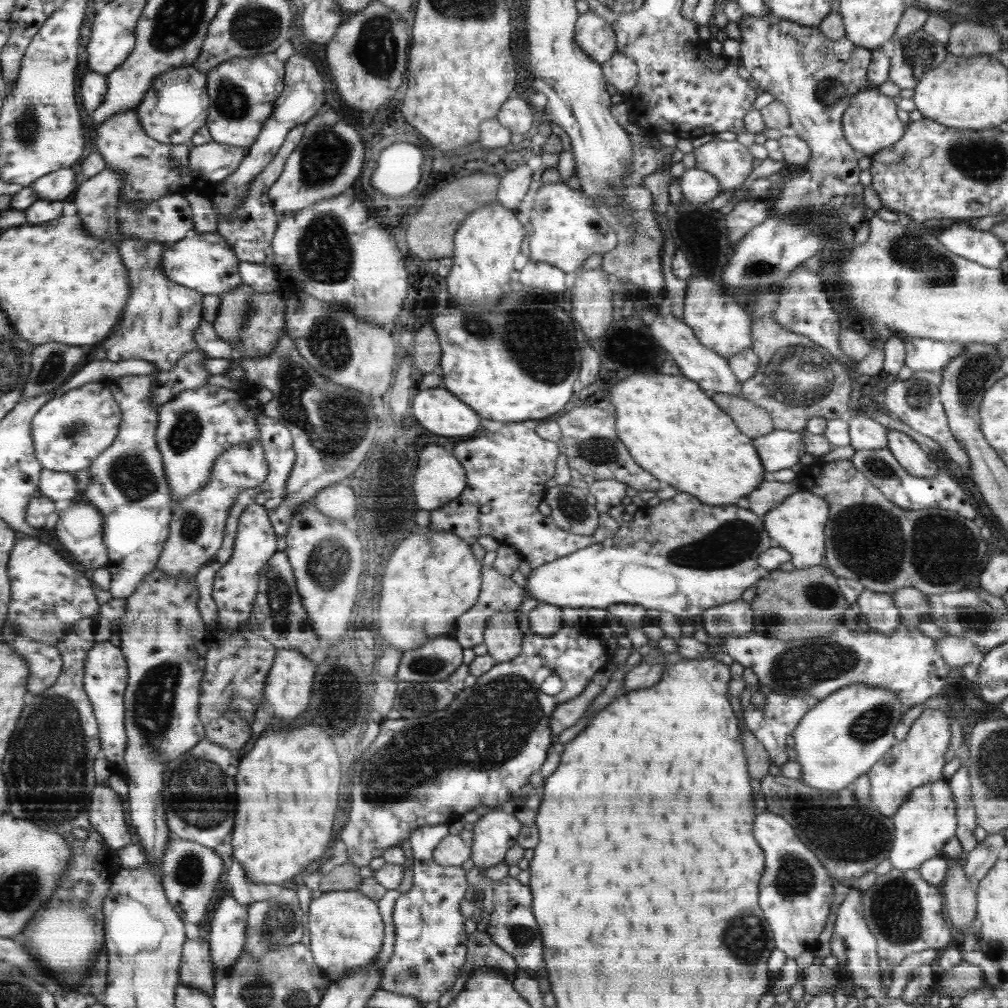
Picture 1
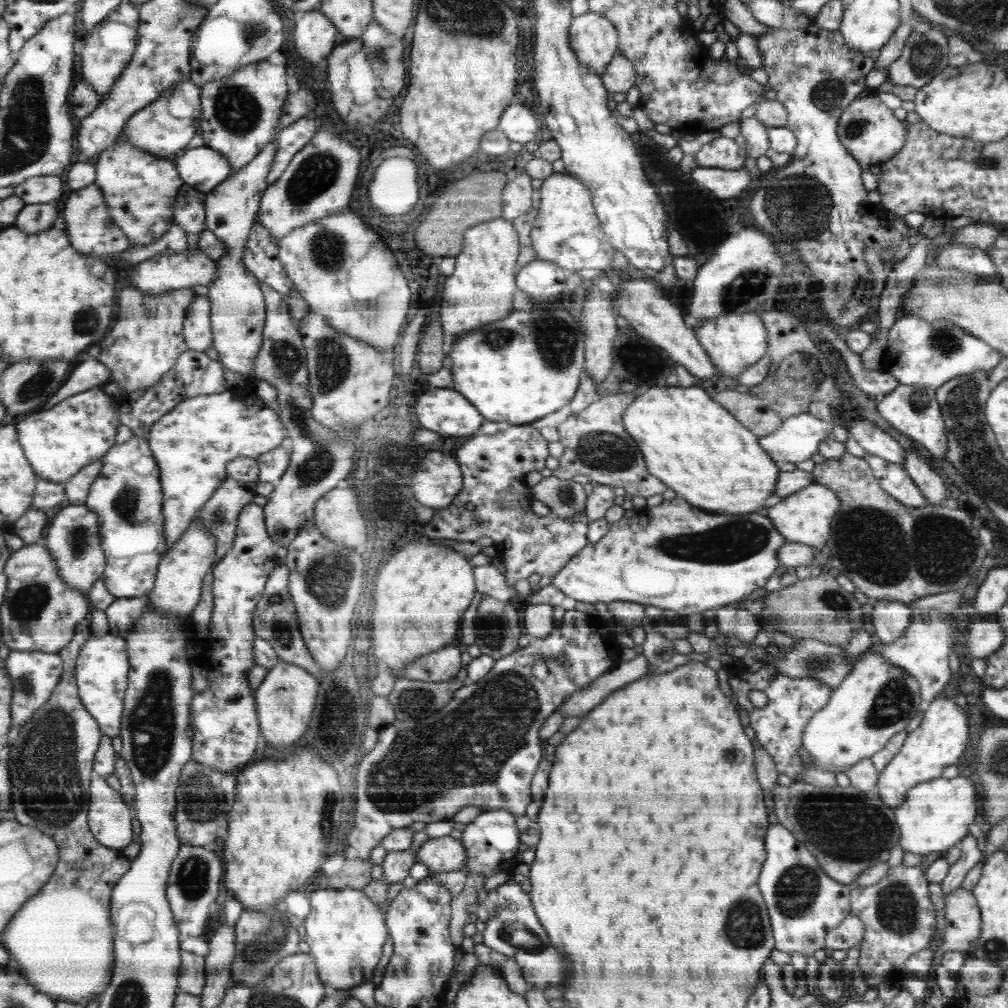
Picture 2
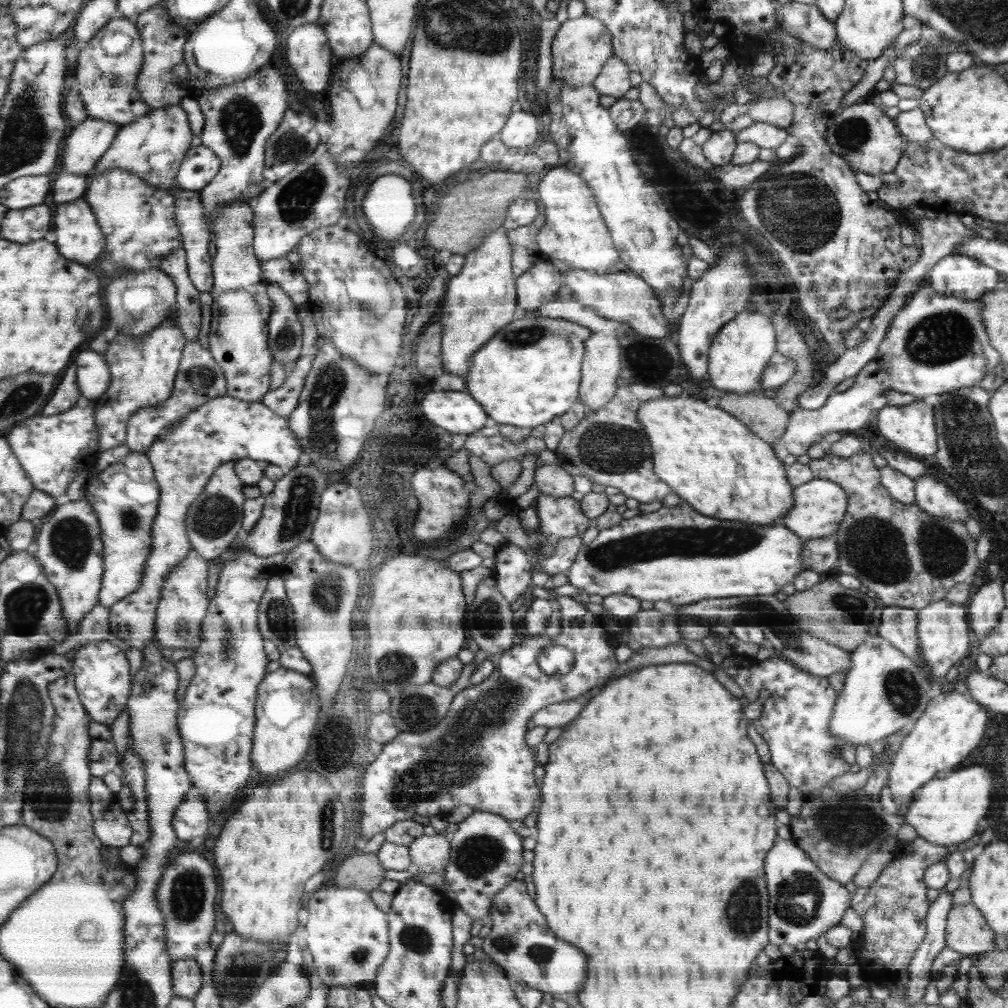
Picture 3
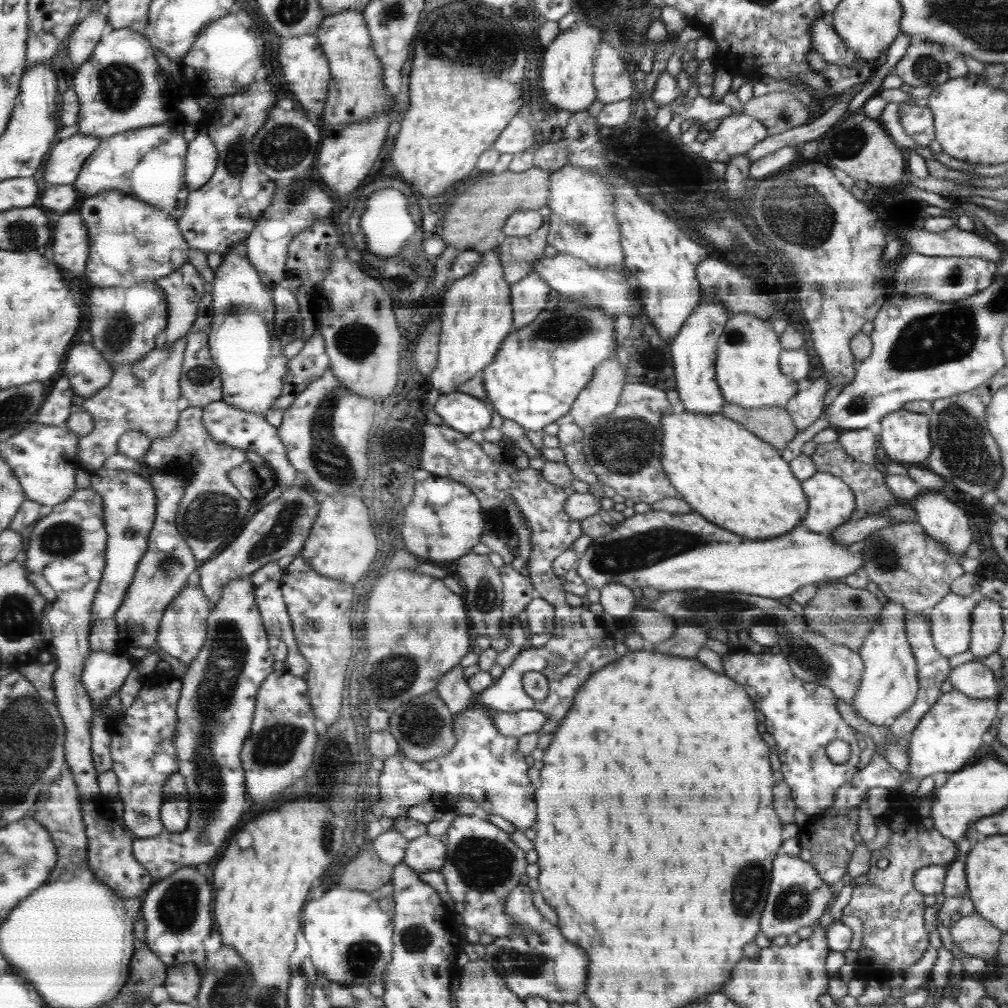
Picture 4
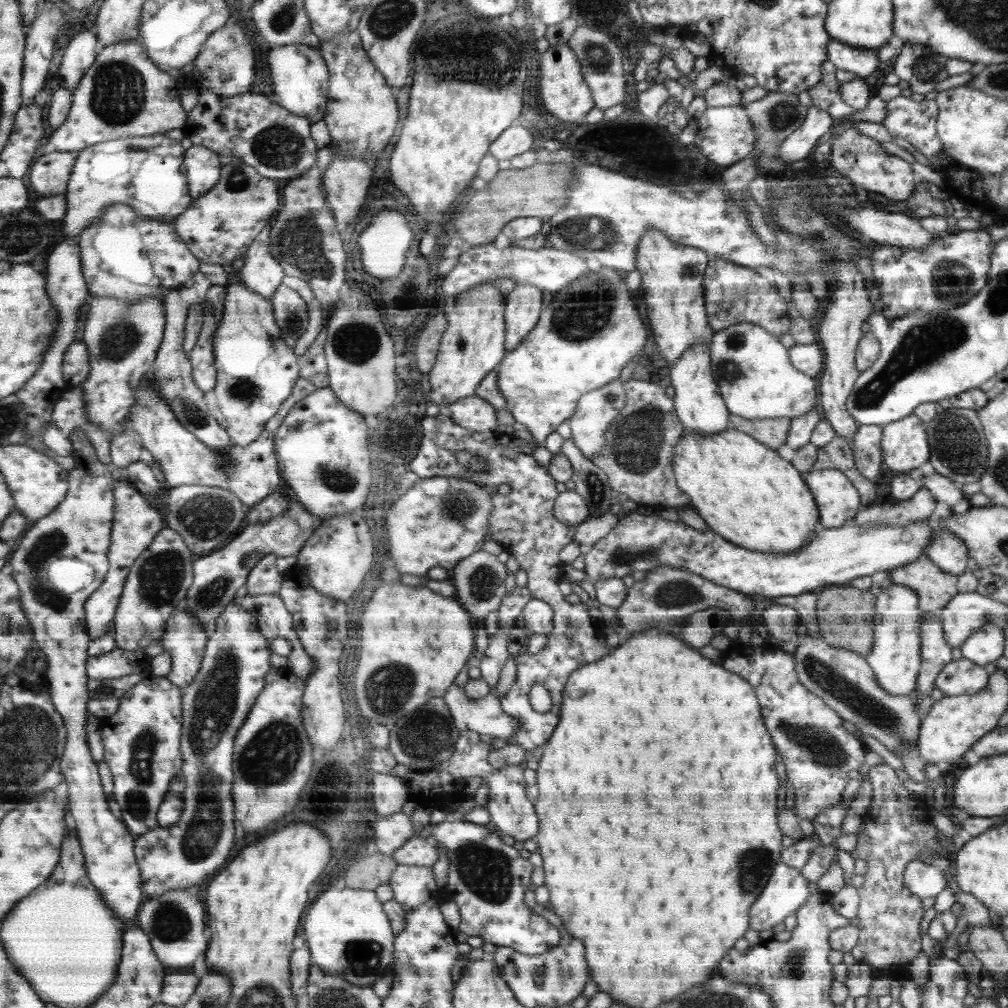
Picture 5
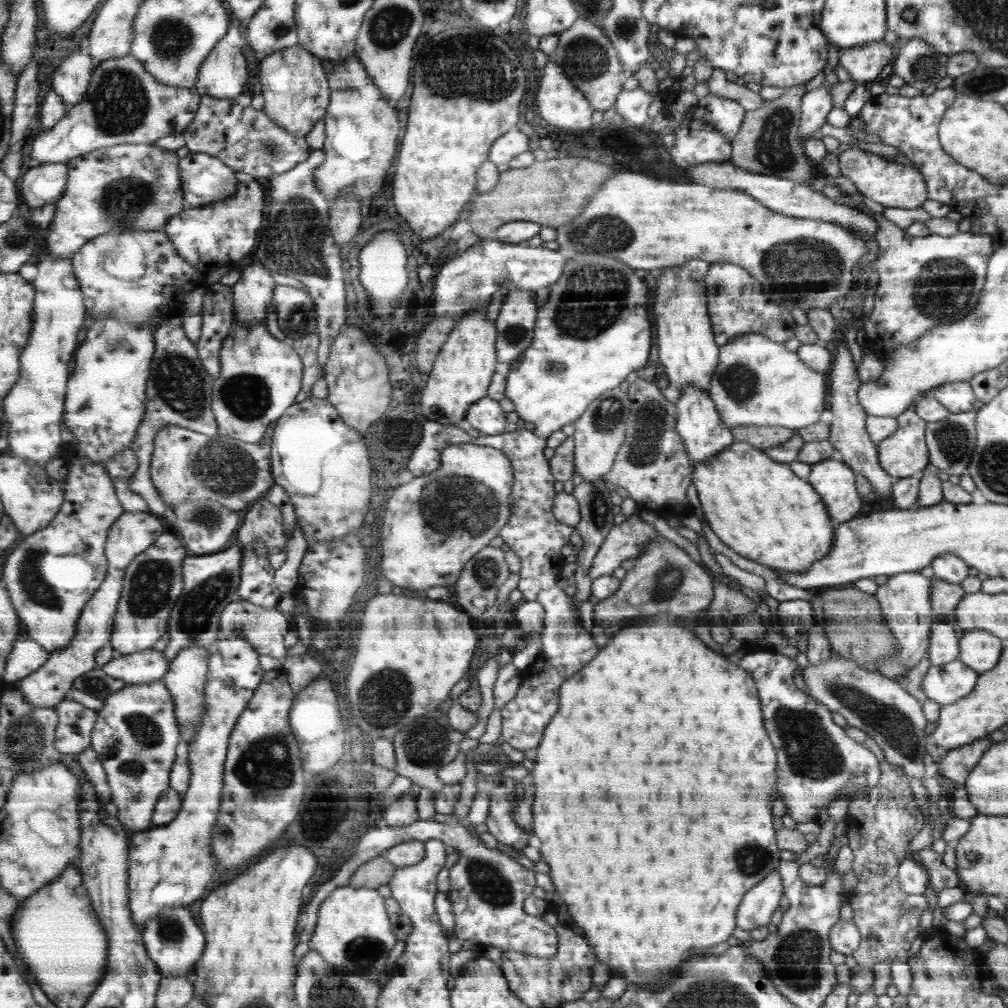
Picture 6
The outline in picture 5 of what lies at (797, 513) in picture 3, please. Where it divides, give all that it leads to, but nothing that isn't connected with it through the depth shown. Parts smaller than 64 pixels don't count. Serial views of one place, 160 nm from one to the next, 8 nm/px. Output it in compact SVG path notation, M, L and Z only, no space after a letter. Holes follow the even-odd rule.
M824 469L804 476L820 508L823 528L842 526L858 514L860 496L841 470Z

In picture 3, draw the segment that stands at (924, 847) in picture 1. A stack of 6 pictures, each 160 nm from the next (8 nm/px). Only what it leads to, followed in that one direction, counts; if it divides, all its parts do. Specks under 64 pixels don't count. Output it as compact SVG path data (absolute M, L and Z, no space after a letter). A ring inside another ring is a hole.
M973 765L949 772L943 780L936 778L922 786L922 789L914 794L908 809L902 810L899 806L899 816L904 820L904 824L914 827L918 837L931 842L932 845L960 848L964 840L972 838L978 820L988 812L990 792L994 784L996 778L986 766Z

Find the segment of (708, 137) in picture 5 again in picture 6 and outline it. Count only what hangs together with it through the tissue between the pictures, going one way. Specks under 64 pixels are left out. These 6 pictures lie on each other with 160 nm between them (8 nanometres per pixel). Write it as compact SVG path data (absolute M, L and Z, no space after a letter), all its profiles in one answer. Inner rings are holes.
M708 93L705 97L697 99L696 114L702 114L709 125L722 131L732 142L735 134L741 129L745 108L735 100L714 96Z

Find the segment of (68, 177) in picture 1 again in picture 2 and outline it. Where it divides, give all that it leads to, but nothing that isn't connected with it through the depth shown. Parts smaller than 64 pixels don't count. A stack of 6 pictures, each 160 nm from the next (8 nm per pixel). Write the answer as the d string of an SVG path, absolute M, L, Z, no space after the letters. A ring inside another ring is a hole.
M62 175L34 177L15 187L15 195L23 198L28 205L56 202L64 196L66 178Z

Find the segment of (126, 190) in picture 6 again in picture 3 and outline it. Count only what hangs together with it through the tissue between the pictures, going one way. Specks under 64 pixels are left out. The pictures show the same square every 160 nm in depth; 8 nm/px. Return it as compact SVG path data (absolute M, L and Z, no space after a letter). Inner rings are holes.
M179 104L151 109L142 118L120 128L112 146L98 160L89 176L100 174L109 168L125 168L132 170L134 174L140 174L145 182L159 185L162 190L171 190L176 197L181 188L175 186L175 178L182 159L190 150L190 127L188 112Z

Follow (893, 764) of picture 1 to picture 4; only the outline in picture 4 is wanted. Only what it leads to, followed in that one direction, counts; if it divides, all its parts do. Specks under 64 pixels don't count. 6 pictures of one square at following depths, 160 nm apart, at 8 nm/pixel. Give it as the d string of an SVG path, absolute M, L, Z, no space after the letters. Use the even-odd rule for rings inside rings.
M956 690L942 693L942 696L932 705L932 708L920 719L916 728L909 734L908 770L900 772L900 785L894 789L894 798L904 805L900 792L903 783L908 779L920 782L924 776L938 772L954 773L958 768L964 768L966 760L974 756L974 750L982 744L982 734L986 734L992 724L999 700L995 698L976 698Z

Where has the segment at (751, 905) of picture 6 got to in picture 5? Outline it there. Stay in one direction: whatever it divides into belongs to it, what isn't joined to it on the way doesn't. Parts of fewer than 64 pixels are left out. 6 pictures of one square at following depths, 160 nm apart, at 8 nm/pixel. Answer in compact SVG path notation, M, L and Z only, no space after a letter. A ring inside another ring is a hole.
M779 862L769 878L769 886L750 908L752 930L770 930L794 914L812 897L809 880L797 867Z

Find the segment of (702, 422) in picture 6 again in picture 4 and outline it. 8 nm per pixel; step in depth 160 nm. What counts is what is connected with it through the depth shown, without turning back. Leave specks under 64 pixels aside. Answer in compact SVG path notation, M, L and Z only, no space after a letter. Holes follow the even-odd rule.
M702 296L700 305L694 310L681 333L674 339L671 347L674 378L678 391L678 403L673 405L673 413L688 412L698 415L721 414L725 407L725 398L716 382L715 360L718 338L724 332L724 326L730 319L730 310L724 303L708 300Z

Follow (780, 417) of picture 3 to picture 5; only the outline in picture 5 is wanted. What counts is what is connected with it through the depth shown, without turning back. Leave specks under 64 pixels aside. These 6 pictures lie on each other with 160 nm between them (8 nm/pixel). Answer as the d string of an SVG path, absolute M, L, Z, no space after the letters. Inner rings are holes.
M740 416L729 418L730 426L736 430L745 431L759 439L766 446L774 449L780 448L789 438L789 430L792 428L792 420L781 418L768 419L746 419Z

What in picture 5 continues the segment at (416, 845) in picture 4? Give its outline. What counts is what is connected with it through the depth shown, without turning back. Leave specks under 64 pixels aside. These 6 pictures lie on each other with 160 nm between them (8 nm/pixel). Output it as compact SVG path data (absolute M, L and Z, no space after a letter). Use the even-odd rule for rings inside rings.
M414 836L397 848L391 857L405 869L410 865L432 866L438 860L438 850L432 844L428 844L428 841L429 839Z

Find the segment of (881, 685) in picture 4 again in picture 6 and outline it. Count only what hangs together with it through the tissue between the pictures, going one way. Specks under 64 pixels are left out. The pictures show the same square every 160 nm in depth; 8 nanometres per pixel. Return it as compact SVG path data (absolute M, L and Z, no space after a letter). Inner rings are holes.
M919 571L898 573L891 575L888 581L880 585L874 596L878 598L881 605L881 612L884 614L886 626L892 631L897 639L899 650L891 660L878 660L875 663L880 669L880 674L894 680L896 677L906 676L906 672L916 666L922 656L928 650L928 636L930 636L930 581L922 576Z

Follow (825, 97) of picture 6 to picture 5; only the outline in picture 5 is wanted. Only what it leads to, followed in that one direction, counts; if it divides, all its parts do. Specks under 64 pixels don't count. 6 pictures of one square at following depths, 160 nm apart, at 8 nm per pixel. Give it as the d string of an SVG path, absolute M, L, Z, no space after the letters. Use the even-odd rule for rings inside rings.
M816 105L807 107L807 115L802 124L781 142L777 155L791 166L793 162L810 156L814 151L816 142L830 130L836 121Z

